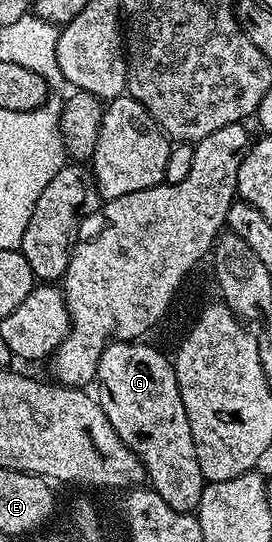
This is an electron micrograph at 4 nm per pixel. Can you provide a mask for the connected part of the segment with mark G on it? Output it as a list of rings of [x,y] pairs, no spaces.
[[[115,340],[107,345],[106,350],[101,354],[99,369],[95,375],[97,385],[99,384],[97,399],[99,405],[105,410],[105,418],[109,418],[121,442],[125,442],[125,446],[133,449],[143,461],[150,487],[158,496],[165,498],[165,502],[169,502],[173,510],[194,513],[201,502],[205,481],[201,474],[193,434],[189,430],[189,418],[181,402],[175,366],[168,357],[166,360],[153,345],[143,343],[147,342]]]

